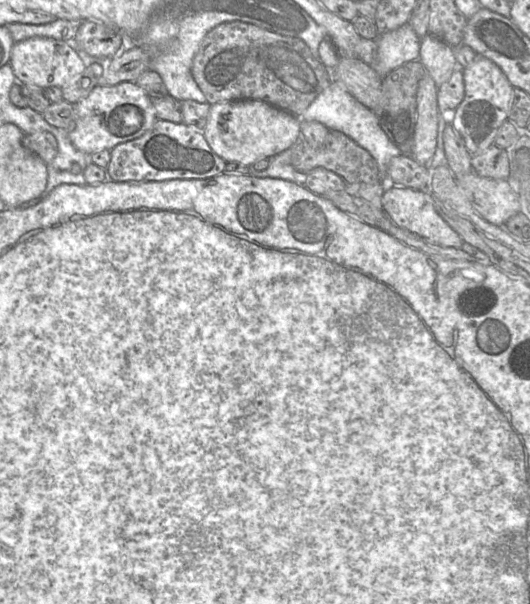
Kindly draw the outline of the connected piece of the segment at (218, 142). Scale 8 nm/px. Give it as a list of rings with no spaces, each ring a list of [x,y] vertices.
[[[239,100],[210,105],[204,137],[212,150],[226,163],[239,162],[247,167],[291,148],[300,136],[300,118],[261,100]]]

